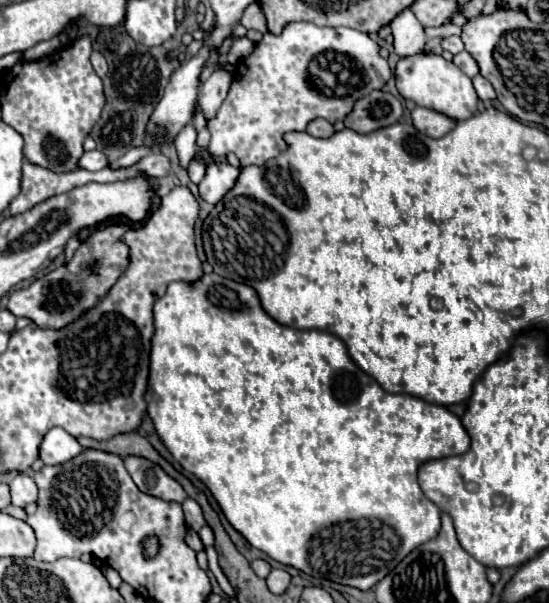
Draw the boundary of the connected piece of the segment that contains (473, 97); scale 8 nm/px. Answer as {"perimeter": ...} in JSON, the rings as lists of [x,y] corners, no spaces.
{"perimeter":[[[412,55],[404,57],[396,65],[396,87],[404,99],[412,99],[416,105],[434,109],[452,121],[464,121],[470,119],[476,113],[478,107],[478,95],[474,91],[472,79],[464,75],[454,63],[446,61],[440,55]]]}

